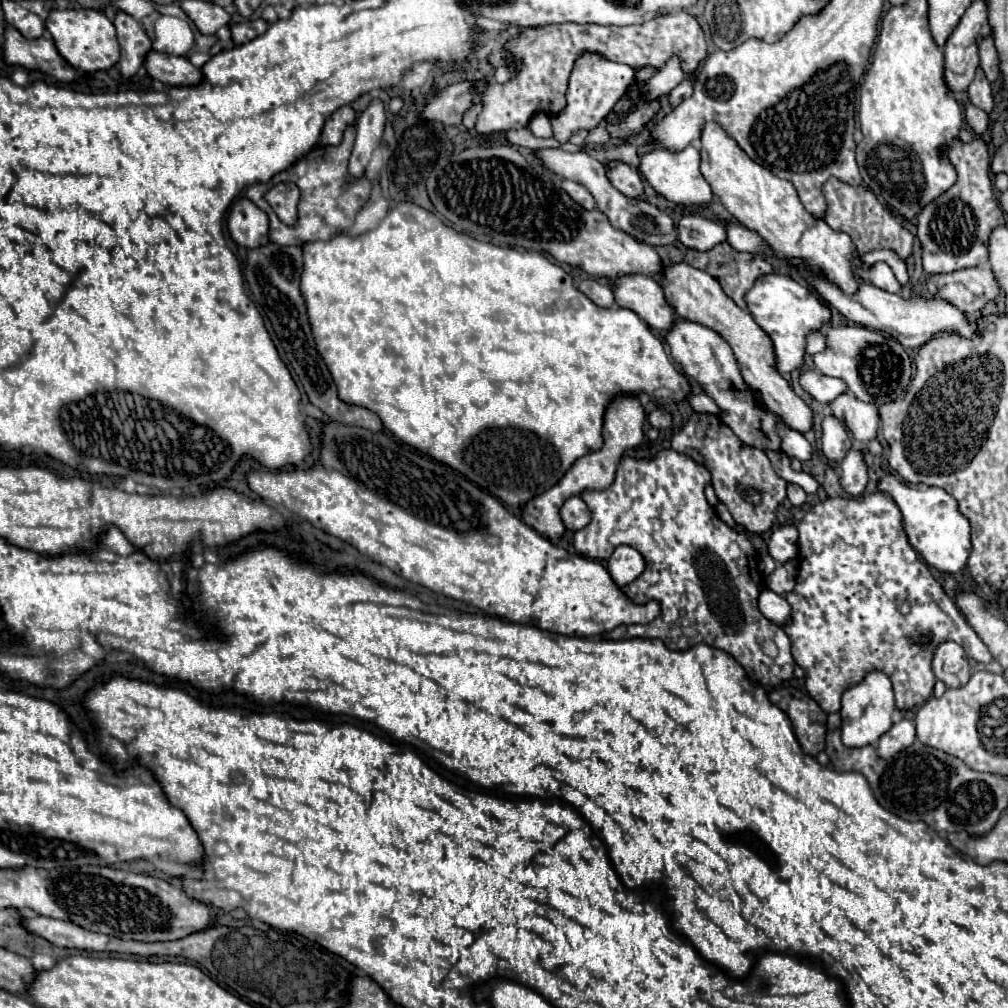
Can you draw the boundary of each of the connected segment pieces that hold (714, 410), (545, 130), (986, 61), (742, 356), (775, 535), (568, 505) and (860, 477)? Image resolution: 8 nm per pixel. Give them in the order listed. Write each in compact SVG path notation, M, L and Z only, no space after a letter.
M695 394L689 398L691 402L691 408L695 412L705 412L705 414L719 414L719 408L717 404L707 396L707 394Z
M545 114L533 116L533 120L527 124L527 128L533 132L533 136L539 136L539 138L551 138L553 136L551 122L549 122L549 118Z
M991 36L979 44L979 54L981 54L981 68L987 76L987 80L995 82L999 78L999 56L997 56Z
M681 262L681 264L667 266L659 282L665 288L665 296L669 304L675 308L679 318L697 322L715 330L731 346L737 358L739 370L743 374L743 380L753 392L761 396L761 402L769 412L781 416L789 428L801 434L807 434L813 428L813 410L805 404L803 398L799 398L793 392L789 382L777 372L777 360L775 360L773 342L769 340L769 334L753 320L753 316L747 310L739 308L733 300L729 300L729 296L725 296L723 288L713 276Z
M779 526L777 530L771 532L769 536L769 556L783 564L797 554L797 528L795 526Z
M571 496L561 506L561 518L563 518L563 524L569 530L581 530L581 528L585 528L589 524L591 512L589 512L587 504L579 496Z
M851 450L845 460L839 464L841 474L839 474L839 482L841 488L849 494L849 496L861 496L865 492L867 486L867 466L863 460L863 454L857 450Z

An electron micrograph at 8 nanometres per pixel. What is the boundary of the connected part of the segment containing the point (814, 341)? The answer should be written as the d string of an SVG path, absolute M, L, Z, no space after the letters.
M813 330L811 334L809 334L809 338L807 338L807 354L809 356L813 356L813 354L817 354L817 352L823 352L825 350L825 336L819 332L819 330Z

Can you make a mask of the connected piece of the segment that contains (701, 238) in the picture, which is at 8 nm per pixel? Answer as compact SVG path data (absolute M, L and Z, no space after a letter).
M683 216L677 226L679 240L693 250L709 250L727 238L725 226L701 216Z

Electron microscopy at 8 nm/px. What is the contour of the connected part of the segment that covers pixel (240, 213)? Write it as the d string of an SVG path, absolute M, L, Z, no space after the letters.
M239 198L233 202L231 212L227 216L227 228L231 238L245 246L257 248L269 242L269 218L263 210L259 210L249 198Z

